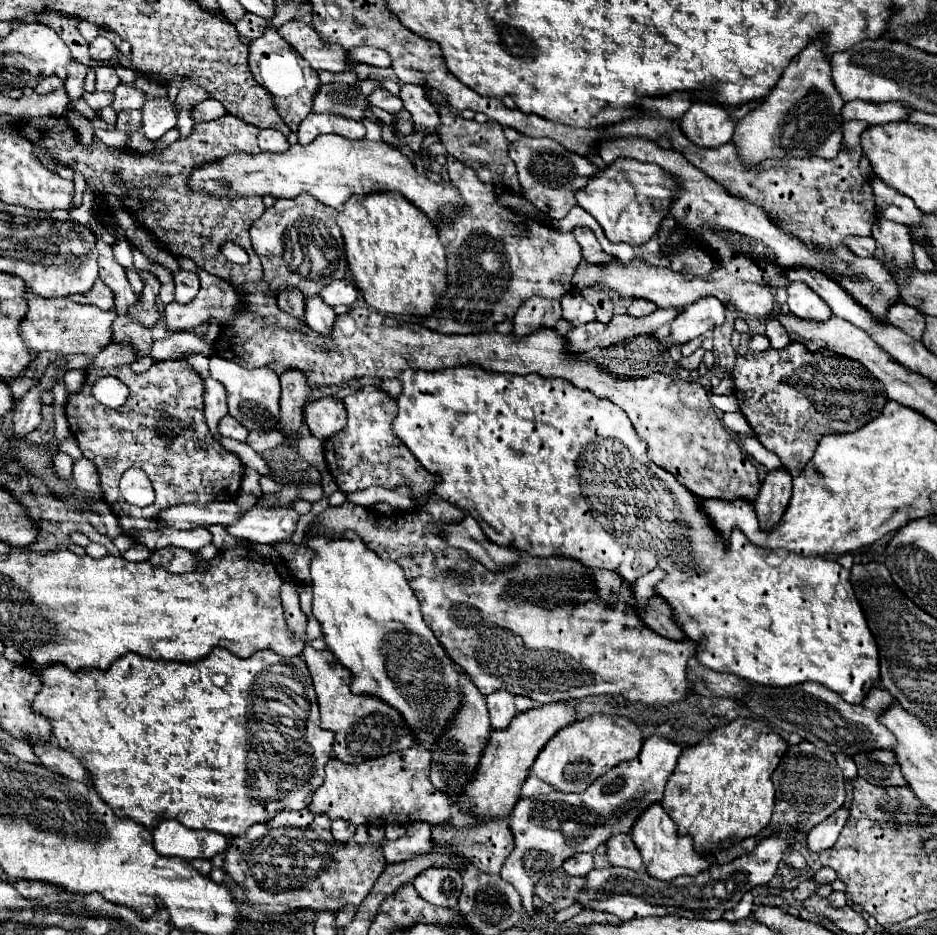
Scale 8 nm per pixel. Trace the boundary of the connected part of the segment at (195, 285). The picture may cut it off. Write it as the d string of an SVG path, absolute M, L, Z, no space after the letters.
M180 270L178 274L174 274L174 282L176 282L176 300L186 304L190 300L194 300L194 296L198 294L200 288L200 278L198 274Z

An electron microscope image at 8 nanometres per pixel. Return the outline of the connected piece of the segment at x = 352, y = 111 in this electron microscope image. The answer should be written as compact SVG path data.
M362 80L354 86L348 84L322 84L318 94L316 94L316 112L334 112L344 118L352 120L364 120L368 112L368 102L366 96L380 88L378 82L374 80Z

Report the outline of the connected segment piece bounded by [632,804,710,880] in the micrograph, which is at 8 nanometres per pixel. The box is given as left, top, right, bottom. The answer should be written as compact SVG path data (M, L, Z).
M652 804L634 824L632 828L632 840L636 842L636 848L640 850L646 870L650 876L658 880L672 880L678 876L696 876L698 872L706 870L710 866L706 856L698 856L694 852L694 844L690 836L680 836L676 830L674 820L664 812L660 804Z

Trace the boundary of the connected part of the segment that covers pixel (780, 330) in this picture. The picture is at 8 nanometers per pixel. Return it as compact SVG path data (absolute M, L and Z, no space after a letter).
M768 320L768 324L766 324L766 336L768 336L772 348L776 348L776 350L780 350L786 344L790 344L790 336L788 336L788 332L784 330L784 326L778 320Z

